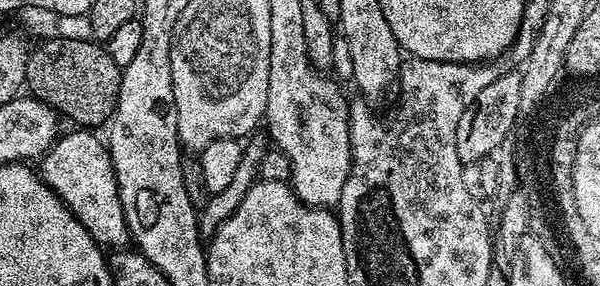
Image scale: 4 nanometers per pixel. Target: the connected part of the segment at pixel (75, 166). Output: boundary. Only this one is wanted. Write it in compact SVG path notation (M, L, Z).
M72 129L59 136L49 151L45 151L38 163L38 174L57 197L72 210L72 215L83 225L104 249L124 249L130 236L126 225L126 213L118 193L118 181L114 173L107 142L100 139L95 130Z

